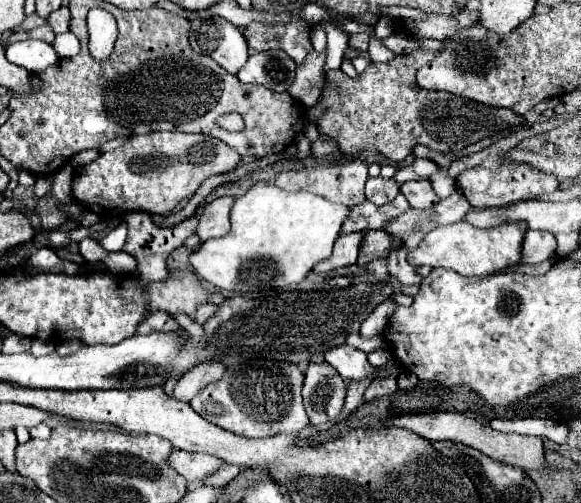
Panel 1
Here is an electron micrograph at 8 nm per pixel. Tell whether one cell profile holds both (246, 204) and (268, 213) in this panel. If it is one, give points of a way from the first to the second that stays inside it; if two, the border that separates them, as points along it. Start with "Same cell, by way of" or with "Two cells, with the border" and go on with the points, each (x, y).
Same cell, by way of (257, 210)

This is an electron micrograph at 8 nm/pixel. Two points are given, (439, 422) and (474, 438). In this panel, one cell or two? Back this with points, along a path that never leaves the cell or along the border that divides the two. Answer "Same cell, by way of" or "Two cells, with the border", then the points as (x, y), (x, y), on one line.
Same cell, by way of (457, 426)

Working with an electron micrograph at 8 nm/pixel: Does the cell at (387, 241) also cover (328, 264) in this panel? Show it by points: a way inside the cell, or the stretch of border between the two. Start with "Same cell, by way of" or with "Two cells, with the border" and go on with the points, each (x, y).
Two cells, with the border (357, 264), (358, 250), (361, 246), (361, 243), (363, 242), (364, 232)

